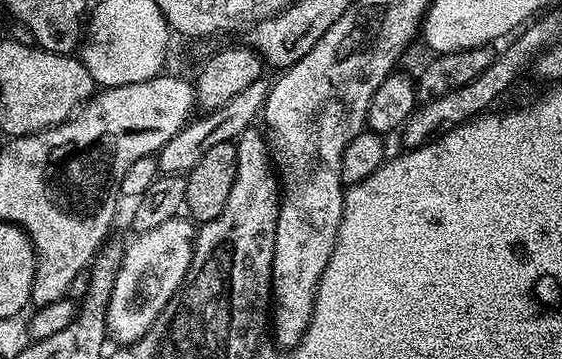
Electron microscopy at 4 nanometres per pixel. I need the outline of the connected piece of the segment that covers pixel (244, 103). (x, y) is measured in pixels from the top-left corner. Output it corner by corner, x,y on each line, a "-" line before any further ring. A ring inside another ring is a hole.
266,78
258,79
253,81
253,85
249,85
249,89
241,89
241,93
237,93
237,97
233,97
233,101
225,101
225,105
221,105
221,109
213,109
200,114
200,119
192,118
186,127
179,130
157,152
160,172
164,175
186,176
187,172
193,169
193,165
197,165
197,161
201,161
201,157
205,157
206,151
213,149
213,145
221,145
238,139
239,134
246,127
252,126
260,118
268,90
268,80

